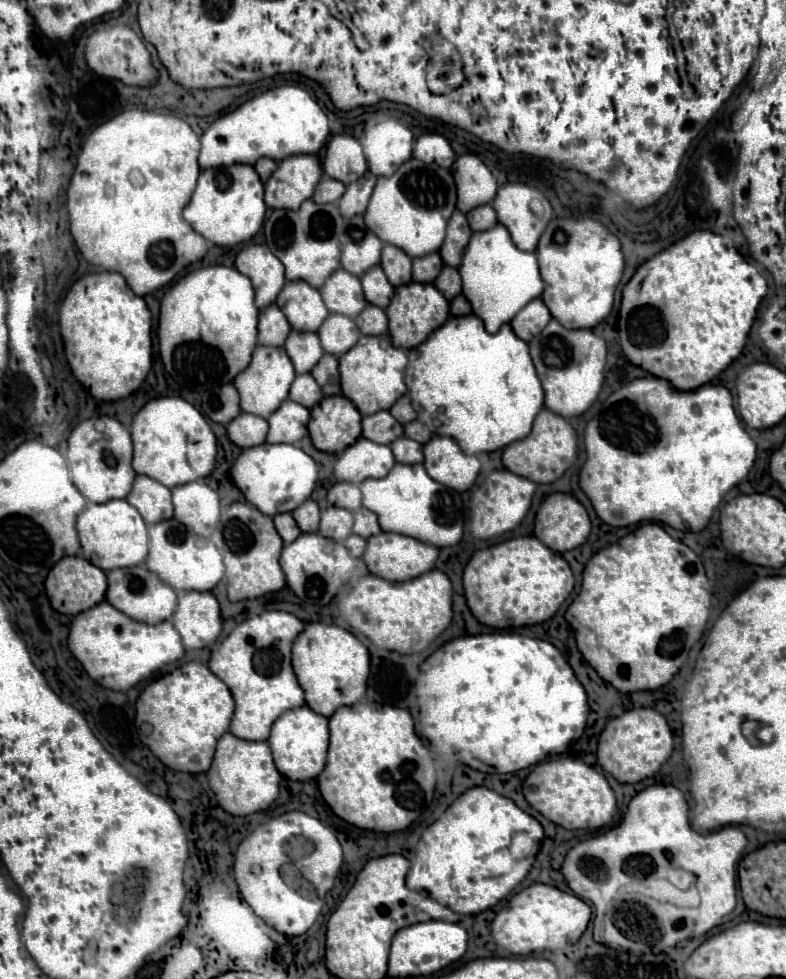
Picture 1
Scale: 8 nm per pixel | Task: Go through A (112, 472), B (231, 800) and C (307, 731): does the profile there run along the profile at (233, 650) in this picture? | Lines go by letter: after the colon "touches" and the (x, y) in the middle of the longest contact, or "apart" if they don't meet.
A: apart
B: touches (247, 739)
C: touches (280, 715)

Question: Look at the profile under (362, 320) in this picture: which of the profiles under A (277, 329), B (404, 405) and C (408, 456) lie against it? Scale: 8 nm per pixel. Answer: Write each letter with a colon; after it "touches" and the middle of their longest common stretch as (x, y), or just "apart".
A: apart
B: apart
C: apart

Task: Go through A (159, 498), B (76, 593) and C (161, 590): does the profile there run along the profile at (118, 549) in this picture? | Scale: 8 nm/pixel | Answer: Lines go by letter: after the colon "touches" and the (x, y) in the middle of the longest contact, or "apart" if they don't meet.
A: touches (138, 511)
B: touches (94, 564)
C: touches (124, 567)

